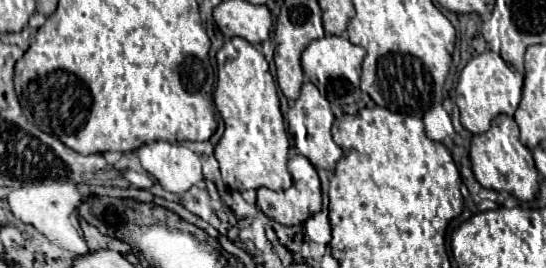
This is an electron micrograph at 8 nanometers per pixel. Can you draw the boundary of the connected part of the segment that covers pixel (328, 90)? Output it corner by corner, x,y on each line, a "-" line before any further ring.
325,35
323,39
317,39
307,45
307,49
301,55
301,67
305,77
315,83
315,87
321,91
323,97
329,99
331,105
349,105
357,103
361,99
359,91
359,75
361,75
361,63
365,57
365,49
353,45
345,37
337,35

